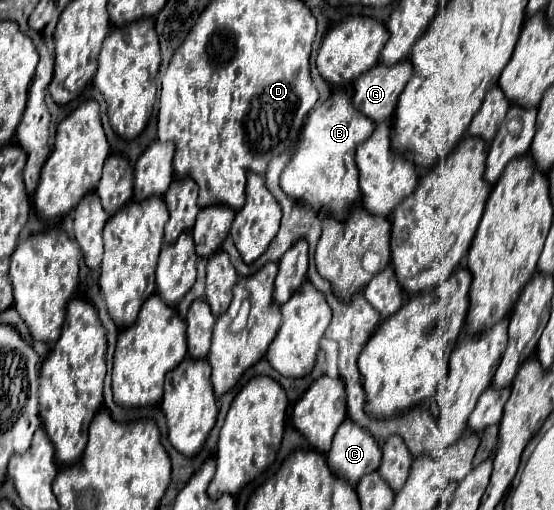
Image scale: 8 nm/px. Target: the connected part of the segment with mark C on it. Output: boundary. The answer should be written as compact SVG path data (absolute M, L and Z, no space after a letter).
M345 419L335 433L333 447L327 453L327 463L335 475L343 475L343 479L355 487L363 475L379 469L381 449L367 429Z

